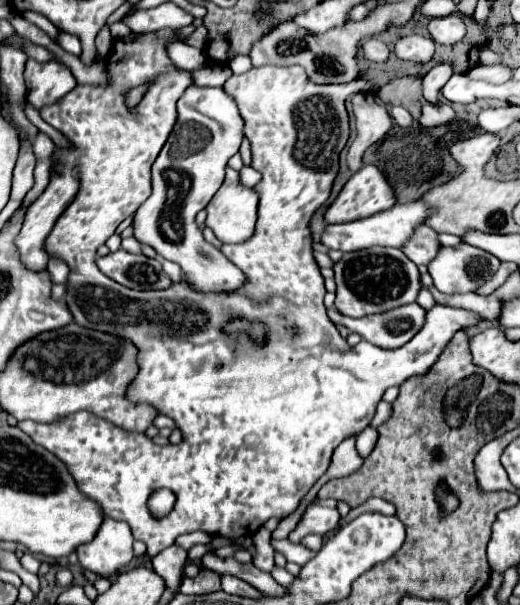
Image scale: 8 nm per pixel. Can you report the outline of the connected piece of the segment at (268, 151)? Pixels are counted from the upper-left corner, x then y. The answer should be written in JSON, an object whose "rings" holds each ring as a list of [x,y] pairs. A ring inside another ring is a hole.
{"rings":[[[168,28],[154,34],[130,34],[116,40],[108,60],[108,86],[76,86],[62,100],[44,106],[40,114],[76,146],[74,150],[54,150],[52,162],[58,162],[56,170],[78,170],[82,182],[80,194],[66,208],[66,214],[58,218],[58,226],[54,226],[46,240],[50,256],[62,258],[70,266],[66,302],[74,314],[74,322],[130,338],[138,346],[140,372],[128,394],[134,400],[148,400],[160,414],[174,418],[184,440],[178,446],[156,446],[146,434],[112,426],[106,420],[89,415],[88,411],[79,411],[50,424],[34,420],[18,422],[22,432],[66,464],[84,496],[98,502],[106,516],[130,524],[134,538],[148,546],[150,556],[172,546],[182,534],[204,530],[212,536],[226,538],[248,536],[268,518],[284,518],[292,514],[314,482],[328,470],[334,448],[344,438],[360,434],[370,424],[384,390],[400,386],[412,376],[428,374],[458,330],[466,330],[484,320],[472,310],[436,304],[426,312],[422,330],[396,350],[378,348],[364,340],[350,348],[338,334],[324,308],[326,288],[320,266],[314,262],[310,220],[316,210],[326,204],[332,192],[340,168],[340,152],[350,138],[346,98],[370,90],[372,84],[362,78],[354,78],[346,84],[314,84],[302,66],[252,68],[246,74],[230,76],[224,84],[224,90],[236,98],[242,118],[246,118],[246,138],[252,148],[250,166],[262,174],[262,180],[254,186],[260,196],[254,238],[234,246],[222,244],[226,258],[230,258],[248,278],[244,290],[220,296],[196,294],[196,290],[190,290],[182,280],[166,290],[138,292],[104,276],[96,266],[96,250],[116,232],[120,222],[132,216],[152,194],[150,168],[176,122],[176,102],[182,96],[182,90],[192,84],[190,72],[176,68],[166,54],[166,44],[172,40],[178,38],[174,38],[174,30]],[[146,80],[154,80],[154,84],[146,92],[142,106],[138,110],[126,110],[122,94],[128,86],[138,86],[138,82]],[[236,316],[262,320],[268,328],[266,344],[254,346],[246,334],[226,334],[220,330],[220,326]],[[158,488],[172,490],[176,494],[176,504],[166,518],[154,520],[148,510],[148,498]]]}

